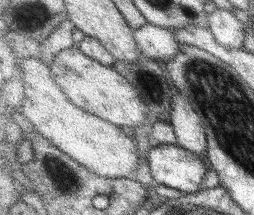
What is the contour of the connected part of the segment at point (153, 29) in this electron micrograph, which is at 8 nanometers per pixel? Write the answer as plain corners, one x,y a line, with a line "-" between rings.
148,22
135,33
142,54
148,60
166,62
174,59
182,51
183,43
178,39
174,30
157,26

